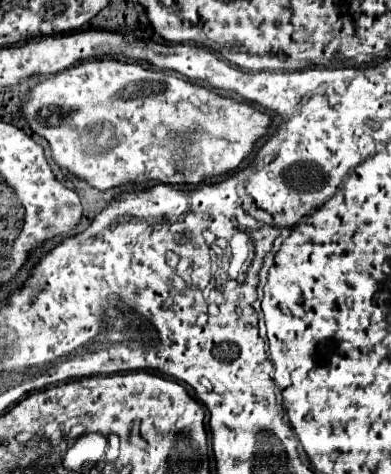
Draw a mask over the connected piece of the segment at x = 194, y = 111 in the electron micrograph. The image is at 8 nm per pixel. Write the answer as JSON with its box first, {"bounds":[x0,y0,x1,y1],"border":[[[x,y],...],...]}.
{"bounds":[23,60,269,190],"border":[[[117,60],[83,62],[41,82],[23,104],[23,116],[33,132],[49,142],[57,166],[67,168],[97,190],[109,190],[123,184],[161,182],[175,186],[209,182],[211,176],[235,170],[269,128],[269,116],[257,112],[249,104],[217,96],[213,90],[193,84],[179,74],[155,72]]]}

